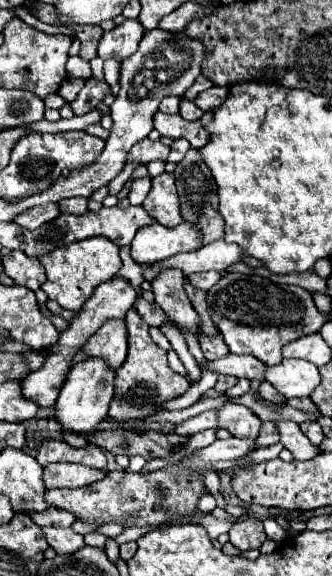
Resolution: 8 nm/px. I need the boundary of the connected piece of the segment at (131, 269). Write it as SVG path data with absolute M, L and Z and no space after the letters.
M121 246L119 255L123 264L119 273L125 275L125 277L131 277L133 287L137 287L137 293L141 295L141 283L145 281L145 279L143 279L143 267L141 267L139 263L135 263L130 257L130 246Z

